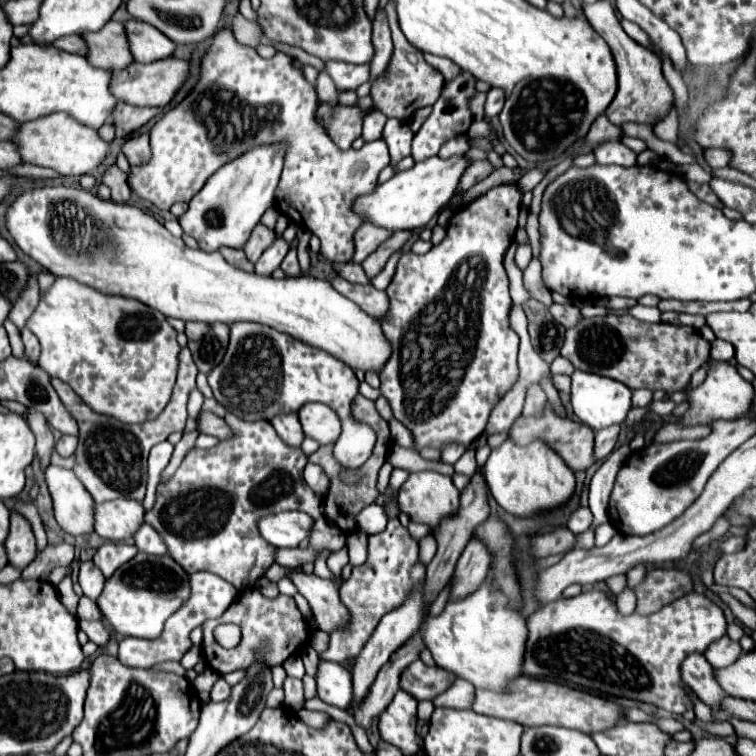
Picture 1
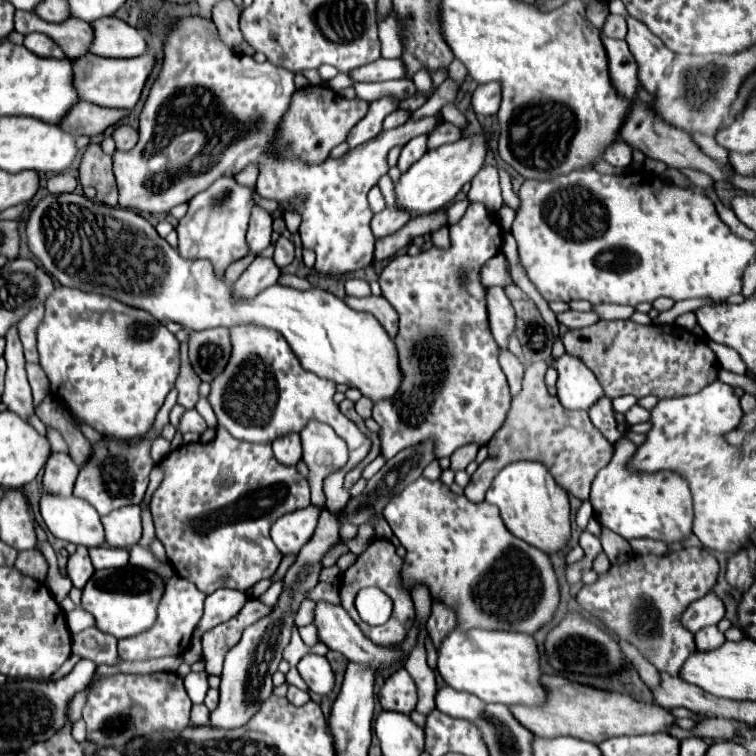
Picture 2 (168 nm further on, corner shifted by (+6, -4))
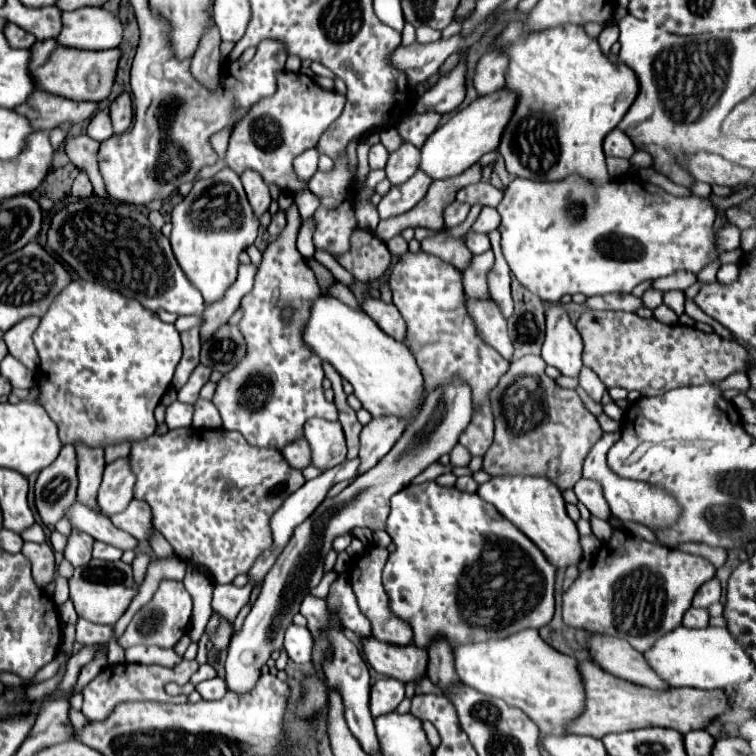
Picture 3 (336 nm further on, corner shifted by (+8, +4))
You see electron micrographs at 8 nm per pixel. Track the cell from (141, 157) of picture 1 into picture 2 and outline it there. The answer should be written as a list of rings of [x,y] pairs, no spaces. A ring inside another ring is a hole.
[[[121,124],[113,130],[113,140],[119,150],[131,150],[137,142],[137,130],[133,130],[129,124]]]

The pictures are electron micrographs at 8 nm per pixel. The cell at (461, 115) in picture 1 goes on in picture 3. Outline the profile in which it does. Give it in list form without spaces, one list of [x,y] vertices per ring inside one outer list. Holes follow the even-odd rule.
[[[407,140],[389,156],[389,162],[385,166],[387,178],[391,184],[403,184],[403,180],[409,180],[415,174],[415,164],[419,164],[419,150],[409,144]]]

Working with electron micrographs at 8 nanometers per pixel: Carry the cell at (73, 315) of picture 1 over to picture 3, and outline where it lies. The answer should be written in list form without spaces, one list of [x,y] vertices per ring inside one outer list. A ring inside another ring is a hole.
[[[73,280],[49,306],[33,340],[41,358],[41,368],[37,372],[41,404],[57,424],[63,444],[83,442],[87,446],[105,448],[107,444],[145,440],[155,434],[157,422],[153,410],[167,392],[181,360],[181,340],[173,324],[163,322],[155,312],[115,290],[85,280]]]

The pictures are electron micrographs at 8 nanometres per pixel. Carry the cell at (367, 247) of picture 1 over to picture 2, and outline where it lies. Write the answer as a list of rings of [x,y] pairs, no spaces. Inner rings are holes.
[[[393,206],[393,208],[385,208],[383,212],[373,216],[371,230],[373,230],[375,238],[383,238],[383,236],[389,236],[389,234],[397,232],[399,228],[403,228],[405,222],[409,222],[409,212],[401,212],[401,208]]]

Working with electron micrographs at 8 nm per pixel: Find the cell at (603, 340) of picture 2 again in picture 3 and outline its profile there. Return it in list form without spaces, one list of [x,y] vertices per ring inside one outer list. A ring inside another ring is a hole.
[[[595,310],[585,312],[575,324],[577,332],[583,338],[583,364],[591,368],[601,382],[607,388],[625,388],[625,390],[637,390],[643,396],[659,396],[667,390],[681,388],[681,386],[693,386],[693,384],[707,384],[715,380],[725,380],[733,372],[747,372],[749,354],[739,342],[727,342],[721,340],[717,334],[705,334],[697,328],[683,326],[683,324],[663,324],[655,318],[645,320],[639,318],[633,312],[613,312],[613,310]]]

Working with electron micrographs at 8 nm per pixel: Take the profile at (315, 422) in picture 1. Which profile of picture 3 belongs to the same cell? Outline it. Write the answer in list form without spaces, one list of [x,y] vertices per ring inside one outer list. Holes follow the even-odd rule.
[[[311,418],[305,422],[303,436],[311,448],[311,466],[329,470],[345,460],[345,436],[339,422],[327,422],[323,418]]]

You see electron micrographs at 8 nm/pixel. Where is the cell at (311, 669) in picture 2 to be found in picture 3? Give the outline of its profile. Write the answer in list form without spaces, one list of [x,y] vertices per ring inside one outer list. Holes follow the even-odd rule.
[[[291,624],[285,632],[285,650],[295,664],[309,664],[313,658],[313,636],[307,628]]]

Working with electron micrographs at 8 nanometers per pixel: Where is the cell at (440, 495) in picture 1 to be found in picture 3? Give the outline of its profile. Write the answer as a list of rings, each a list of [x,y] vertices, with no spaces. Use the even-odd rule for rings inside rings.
[[[435,482],[423,484],[421,494],[419,486],[411,484],[391,498],[387,534],[397,548],[389,554],[383,568],[383,586],[389,594],[391,610],[411,624],[413,642],[421,648],[427,648],[437,634],[445,636],[451,644],[467,644],[493,636],[511,636],[519,630],[541,628],[551,622],[555,612],[553,584],[557,568],[493,504],[487,504],[477,494],[441,488]]]

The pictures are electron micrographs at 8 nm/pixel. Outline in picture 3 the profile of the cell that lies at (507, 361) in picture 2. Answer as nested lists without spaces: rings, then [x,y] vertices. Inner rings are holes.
[[[469,300],[467,310],[471,312],[471,318],[475,320],[475,326],[479,328],[479,336],[493,346],[505,360],[513,358],[513,342],[507,334],[507,322],[501,316],[499,306],[493,300]]]

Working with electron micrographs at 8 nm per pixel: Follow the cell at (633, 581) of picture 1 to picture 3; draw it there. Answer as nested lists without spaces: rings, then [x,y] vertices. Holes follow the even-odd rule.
[[[579,480],[579,484],[575,484],[575,494],[579,498],[579,502],[583,502],[589,512],[601,520],[609,520],[611,512],[607,508],[607,502],[603,500],[603,492],[599,492],[599,484],[591,484],[591,480]]]

